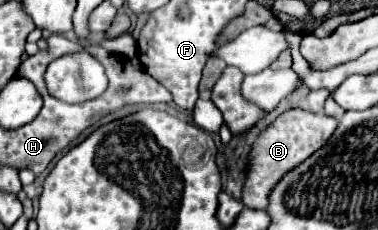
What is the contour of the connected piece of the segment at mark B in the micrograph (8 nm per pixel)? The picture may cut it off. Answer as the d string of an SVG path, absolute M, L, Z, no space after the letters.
M291 109L279 115L275 123L269 125L253 145L249 159L249 175L243 189L243 205L249 209L265 209L269 205L269 195L273 191L271 187L275 187L285 173L295 169L317 149L321 149L333 135L337 125L339 121L335 117L329 117L325 113L311 113L305 109Z

